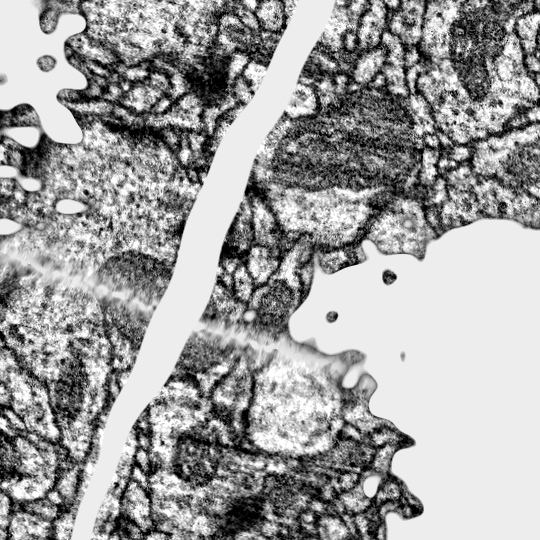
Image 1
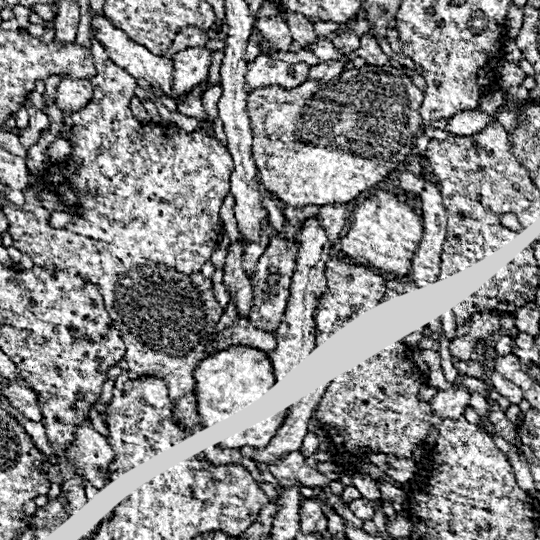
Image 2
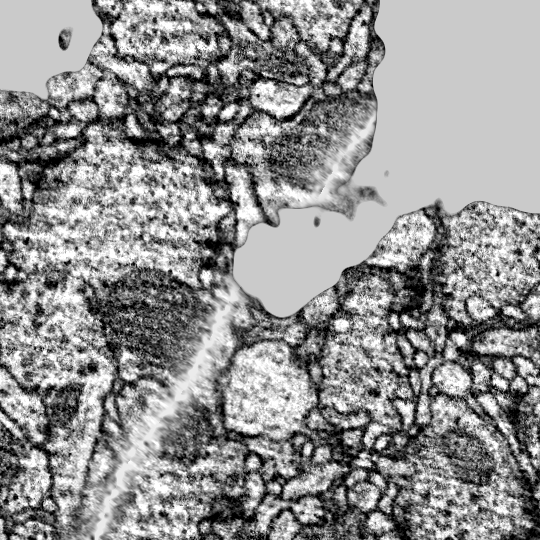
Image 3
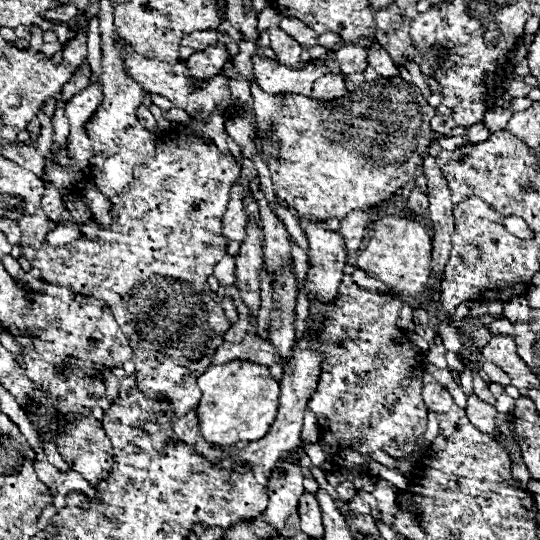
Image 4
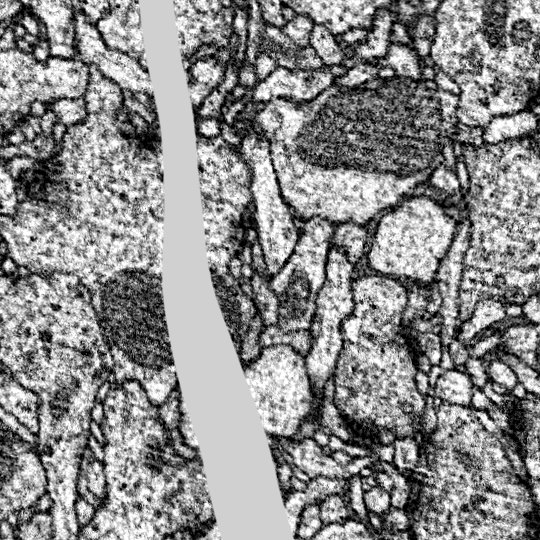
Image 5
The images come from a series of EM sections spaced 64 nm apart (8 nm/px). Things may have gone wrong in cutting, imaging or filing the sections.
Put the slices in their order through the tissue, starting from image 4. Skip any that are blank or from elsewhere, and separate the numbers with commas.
4, 2, 5, 3, 1

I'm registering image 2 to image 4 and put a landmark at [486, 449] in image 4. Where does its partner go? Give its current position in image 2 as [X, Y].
[495, 461]

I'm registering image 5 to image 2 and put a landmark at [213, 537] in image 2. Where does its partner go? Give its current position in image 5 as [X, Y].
[178, 539]

